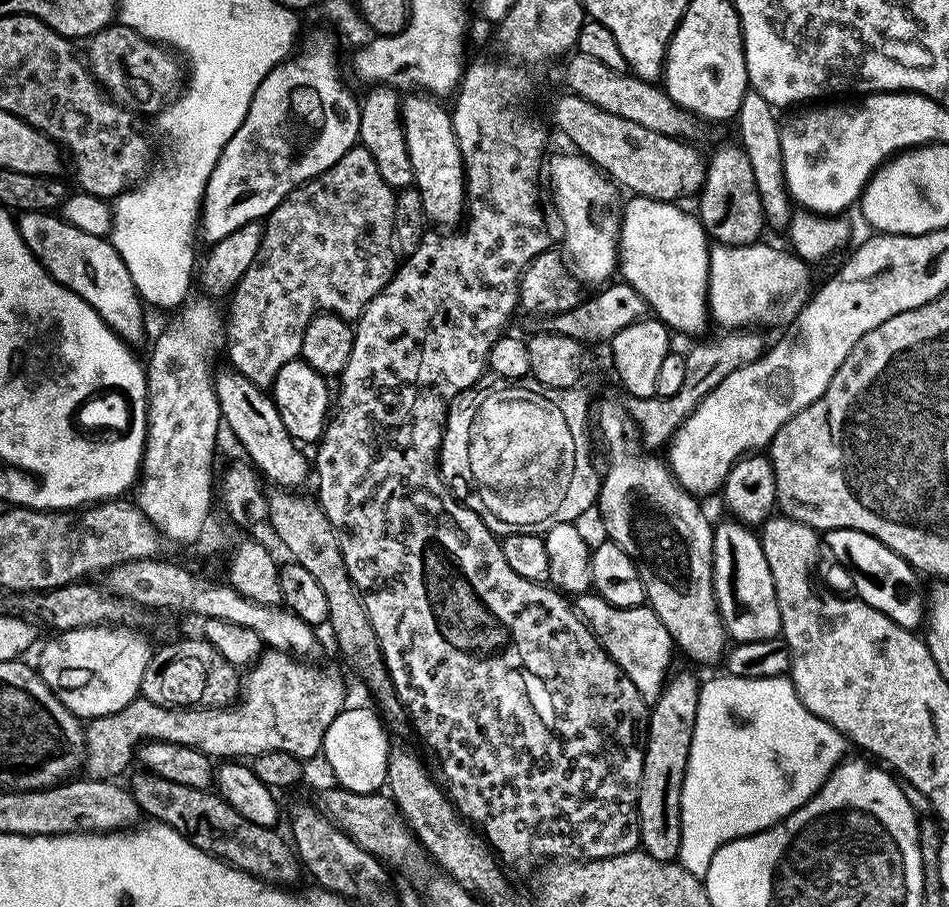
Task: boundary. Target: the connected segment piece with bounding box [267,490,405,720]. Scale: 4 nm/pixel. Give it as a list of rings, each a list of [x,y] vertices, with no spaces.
[[[276,490],[276,493],[273,491],[268,497],[267,523],[272,524],[281,546],[292,555],[289,557],[298,566],[303,566],[326,594],[328,624],[330,629],[332,628],[332,636],[336,639],[341,654],[352,660],[353,666],[360,671],[365,686],[376,695],[376,700],[380,703],[379,711],[392,720],[403,717],[404,707],[396,696],[392,679],[384,665],[384,655],[380,653],[380,643],[374,634],[374,626],[370,626],[364,600],[346,570],[346,562],[342,558],[334,526],[313,497],[311,500],[308,496],[299,496],[300,494],[296,490]]]

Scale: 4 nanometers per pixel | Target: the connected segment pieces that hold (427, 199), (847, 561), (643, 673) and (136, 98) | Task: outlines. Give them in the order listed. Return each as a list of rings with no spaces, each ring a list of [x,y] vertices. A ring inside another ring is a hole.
[[[428,94],[405,95],[400,106],[400,119],[404,122],[414,187],[421,194],[427,219],[436,226],[456,226],[466,216],[464,163],[454,135],[451,111],[440,104],[443,103],[439,99]]]
[[[830,528],[823,533],[822,544],[846,571],[852,575],[852,588],[862,602],[886,614],[898,626],[919,629],[926,620],[926,588],[920,585],[921,573],[903,560],[890,546],[870,534],[853,528]]]
[[[592,590],[577,595],[574,607],[596,635],[606,654],[610,654],[610,658],[624,671],[626,678],[634,682],[634,690],[640,692],[645,704],[655,704],[673,671],[674,641],[666,626],[662,626],[662,618],[658,618],[651,606],[619,608],[597,596]]]
[[[113,22],[88,37],[86,47],[88,70],[97,84],[117,104],[135,114],[158,114],[182,91],[182,64],[177,53],[154,40],[147,40],[130,26]]]

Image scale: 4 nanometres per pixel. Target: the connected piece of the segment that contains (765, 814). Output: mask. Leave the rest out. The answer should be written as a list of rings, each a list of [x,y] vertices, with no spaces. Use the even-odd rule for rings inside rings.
[[[721,674],[713,680],[704,680],[698,694],[698,714],[694,722],[694,734],[690,742],[690,758],[686,762],[686,774],[682,782],[682,798],[680,799],[680,817],[682,818],[682,842],[680,843],[680,855],[678,863],[690,874],[704,877],[710,870],[710,862],[714,854],[723,844],[736,840],[739,836],[753,836],[756,832],[767,832],[769,828],[785,820],[794,810],[798,810],[807,800],[816,795],[817,790],[826,782],[826,778],[836,768],[837,764],[845,759],[844,753],[846,741],[844,736],[830,722],[822,722],[798,698],[791,679],[787,675],[775,676],[774,678],[738,678]]]

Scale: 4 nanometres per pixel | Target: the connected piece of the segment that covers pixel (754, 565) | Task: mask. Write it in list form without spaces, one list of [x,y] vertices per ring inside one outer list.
[[[735,518],[715,525],[712,533],[712,577],[724,630],[733,641],[775,640],[781,635],[774,578],[770,574],[770,566],[766,566],[760,537],[749,525],[741,524]]]

